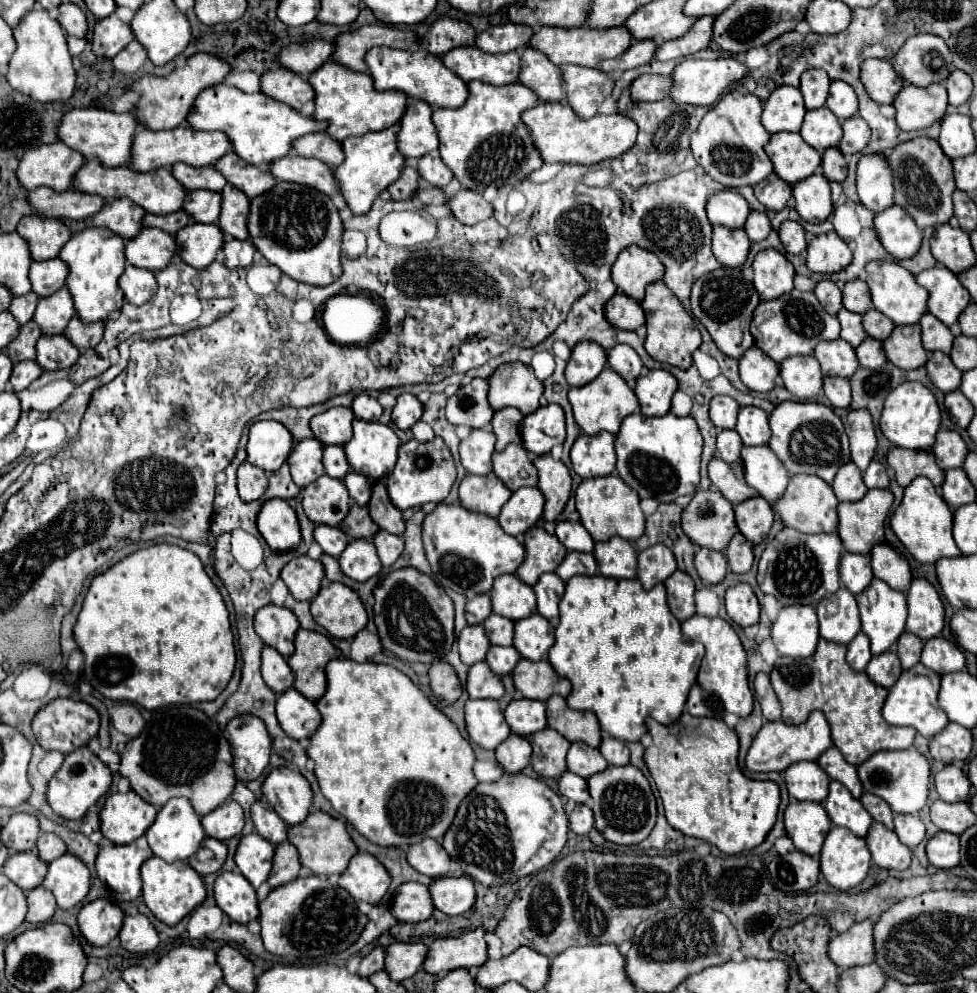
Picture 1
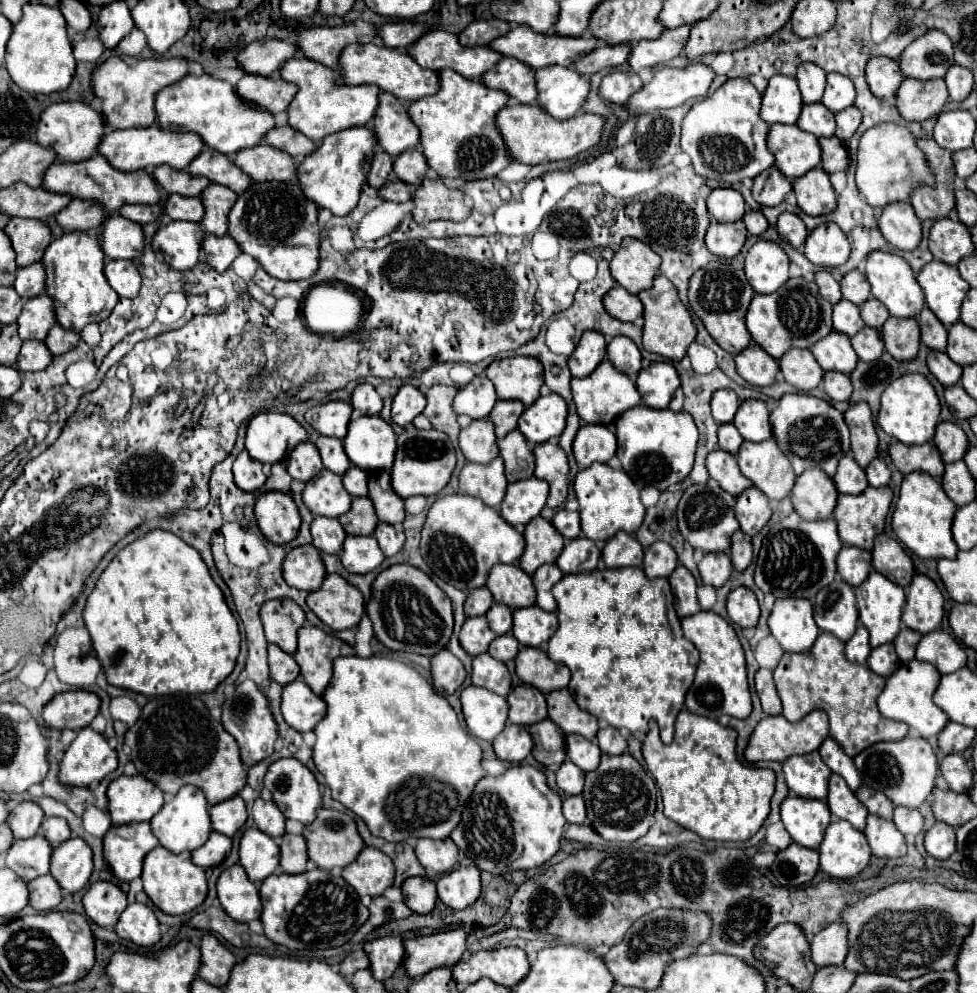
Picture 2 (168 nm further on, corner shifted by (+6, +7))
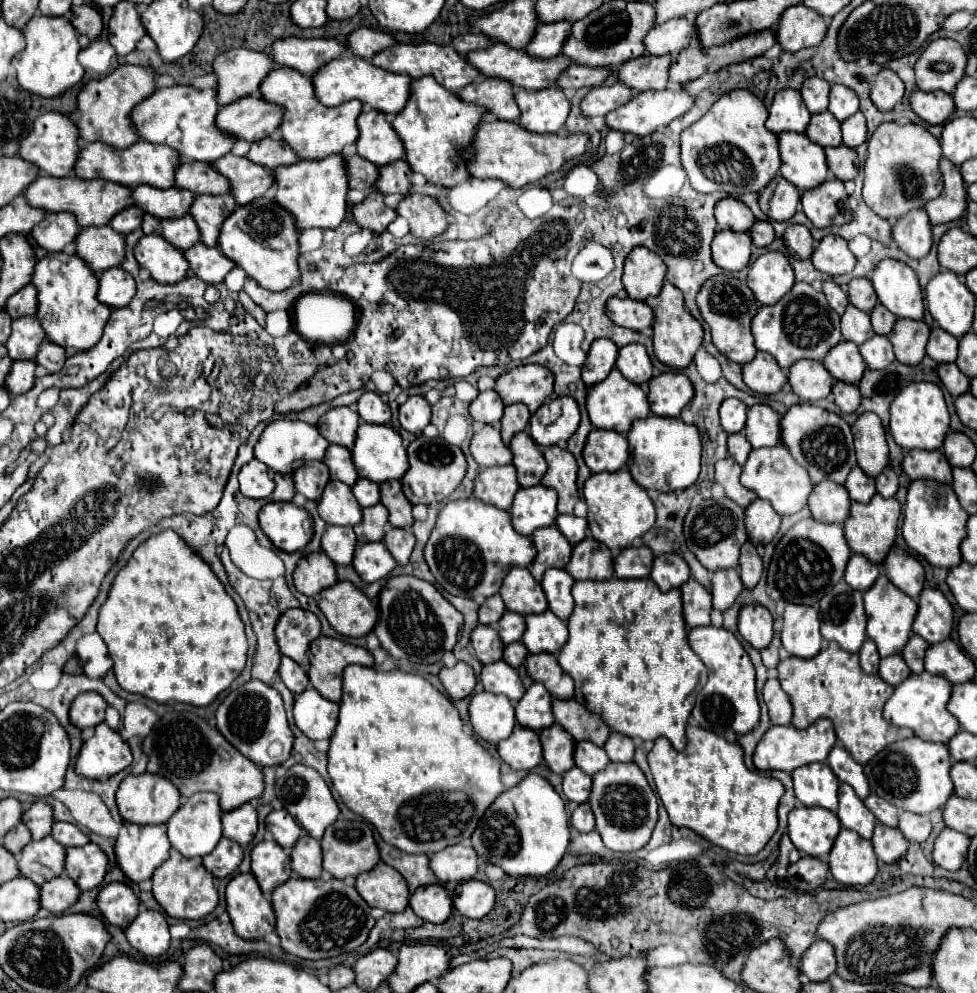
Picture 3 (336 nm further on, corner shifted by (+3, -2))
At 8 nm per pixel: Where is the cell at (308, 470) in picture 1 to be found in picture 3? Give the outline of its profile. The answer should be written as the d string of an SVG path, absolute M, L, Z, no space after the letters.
M306 461L300 469L294 471L294 487L296 493L302 493L308 499L318 499L324 485L328 483L330 475L328 475L328 467L324 465L324 461Z

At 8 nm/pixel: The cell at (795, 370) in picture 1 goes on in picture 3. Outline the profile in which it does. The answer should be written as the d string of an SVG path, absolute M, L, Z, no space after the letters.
M796 361L788 373L788 383L802 401L818 401L828 397L832 381L832 375L820 361Z

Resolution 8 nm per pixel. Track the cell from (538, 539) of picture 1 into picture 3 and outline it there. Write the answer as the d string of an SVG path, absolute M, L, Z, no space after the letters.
M556 527L538 529L532 535L532 541L536 543L538 555L530 565L530 573L532 577L536 577L536 581L542 581L542 575L548 567L562 569L570 561L572 547Z

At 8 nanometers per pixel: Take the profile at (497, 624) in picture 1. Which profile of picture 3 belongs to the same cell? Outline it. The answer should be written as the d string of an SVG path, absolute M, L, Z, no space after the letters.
M504 611L504 617L498 621L500 639L502 639L506 645L512 643L512 641L520 641L524 629L526 629L524 617L518 615L518 613L512 613L512 611Z

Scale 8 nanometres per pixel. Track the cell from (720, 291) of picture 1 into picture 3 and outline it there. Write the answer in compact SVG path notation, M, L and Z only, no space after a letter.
M720 273L716 277L710 277L700 293L696 295L696 305L700 309L700 315L702 319L708 323L710 327L710 333L712 333L712 343L718 347L718 351L732 359L734 363L748 363L754 359L756 355L756 347L754 347L754 341L752 341L752 333L750 333L750 321L752 317L756 315L756 309L758 309L758 301L754 299L750 287L728 275L728 273Z

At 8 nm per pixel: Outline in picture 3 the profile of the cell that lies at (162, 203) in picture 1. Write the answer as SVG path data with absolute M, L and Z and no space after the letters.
M42 175L26 189L26 199L32 207L40 207L44 211L70 211L76 215L80 227L90 227L90 225L108 225L108 221L116 213L120 213L120 209L132 207L132 189L102 179L84 181L76 175L64 179Z

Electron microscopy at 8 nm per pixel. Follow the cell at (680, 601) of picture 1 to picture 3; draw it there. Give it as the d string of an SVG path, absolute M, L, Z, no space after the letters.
M686 581L682 587L682 603L684 603L684 619L688 627L700 627L710 623L712 597L698 581Z

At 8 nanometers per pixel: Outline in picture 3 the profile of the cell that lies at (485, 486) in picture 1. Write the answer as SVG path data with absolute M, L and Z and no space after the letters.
M512 465L482 469L474 481L474 497L504 511L510 509L518 489L516 469Z

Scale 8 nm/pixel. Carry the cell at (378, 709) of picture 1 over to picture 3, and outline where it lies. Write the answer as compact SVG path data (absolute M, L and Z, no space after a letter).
M348 665L342 673L342 699L340 699L340 715L338 715L338 725L330 737L330 749L328 749L328 773L332 779L334 789L340 793L342 801L346 803L348 809L352 809L356 815L364 817L370 821L380 837L388 845L396 845L398 849L404 849L406 853L436 853L448 845L460 843L464 839L470 839L472 831L476 829L480 817L488 809L488 805L504 791L500 783L500 765L496 759L490 757L490 753L474 739L464 733L462 719L456 711L456 707L450 703L448 697L444 697L440 691L436 691L426 679L420 675L404 673L404 671L378 671L374 667L362 667L362 665Z

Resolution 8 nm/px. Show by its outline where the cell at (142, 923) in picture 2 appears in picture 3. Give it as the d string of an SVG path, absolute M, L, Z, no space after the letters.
M152 909L138 913L138 917L126 927L126 937L134 949L150 957L162 955L170 945L168 923L160 911Z

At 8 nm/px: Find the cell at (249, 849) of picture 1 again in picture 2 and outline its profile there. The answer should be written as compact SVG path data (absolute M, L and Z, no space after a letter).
M249 828L241 838L239 858L249 880L261 884L267 876L271 876L279 868L279 846L265 832Z

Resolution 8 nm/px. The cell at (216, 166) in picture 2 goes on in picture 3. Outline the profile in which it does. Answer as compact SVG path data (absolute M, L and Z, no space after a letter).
M184 161L176 169L176 187L196 195L224 195L228 193L228 179L208 163Z

